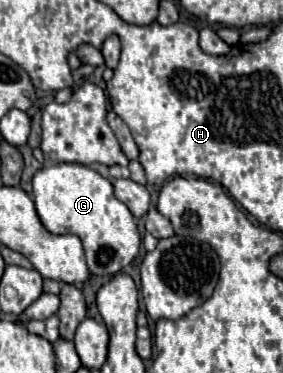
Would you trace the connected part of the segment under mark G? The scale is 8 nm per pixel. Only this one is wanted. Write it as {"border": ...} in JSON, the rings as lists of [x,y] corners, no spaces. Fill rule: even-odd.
{"border":[[[56,164],[38,170],[34,176],[34,204],[48,232],[80,236],[90,274],[114,276],[136,258],[140,234],[134,216],[128,206],[114,196],[110,180],[92,168],[82,164]]]}

